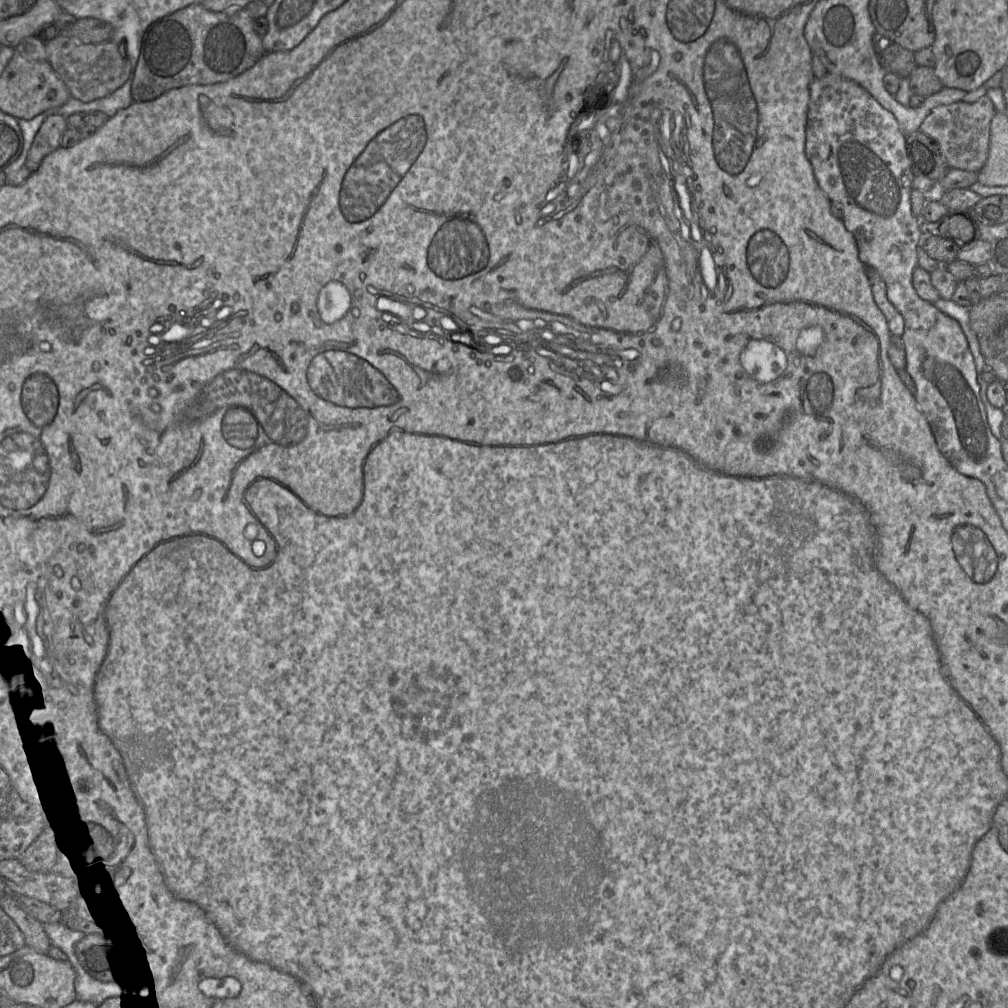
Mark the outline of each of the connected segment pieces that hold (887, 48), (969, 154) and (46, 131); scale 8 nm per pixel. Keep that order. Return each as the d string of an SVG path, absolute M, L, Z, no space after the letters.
M875 33L873 47L880 65L899 78L909 78L912 70L917 66L914 52L903 48L887 36Z
M985 94L972 103L957 101L934 107L919 130L937 141L950 168L978 173L987 161L990 124L995 113L992 100Z
M59 114L48 116L42 123L24 164L31 173L38 169L43 159L49 153L61 147L61 138L67 126L67 118Z

